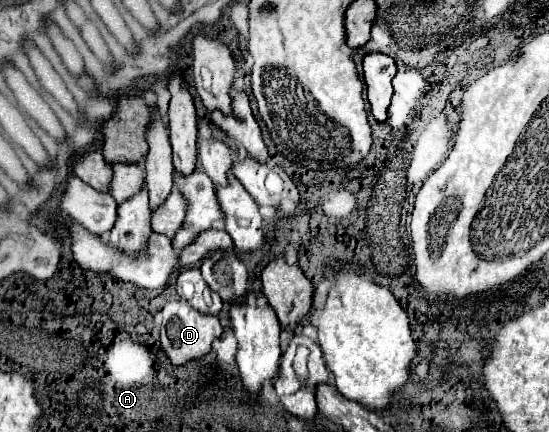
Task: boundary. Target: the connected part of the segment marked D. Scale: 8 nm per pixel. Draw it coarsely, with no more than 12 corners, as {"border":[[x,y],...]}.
{"border":[[184,300],[162,308],[160,342],[174,366],[222,336],[220,320]]}

